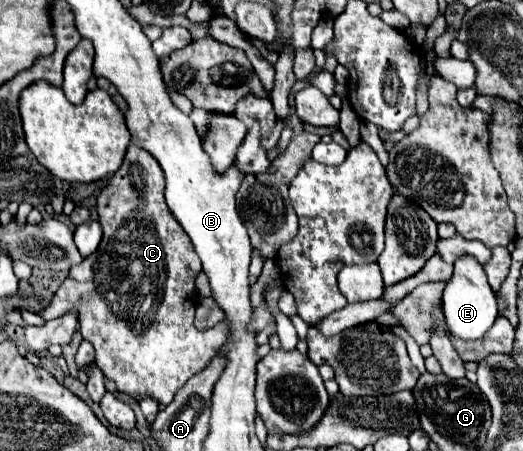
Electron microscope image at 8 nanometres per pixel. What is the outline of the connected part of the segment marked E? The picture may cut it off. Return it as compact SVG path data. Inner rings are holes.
M460 256L454 262L454 276L450 280L450 284L446 284L444 288L444 316L446 316L446 324L450 328L450 332L454 336L458 336L460 340L478 340L480 336L484 336L496 316L496 294L492 292L484 266L478 264L478 260L474 260L474 256Z

